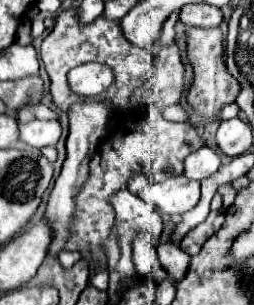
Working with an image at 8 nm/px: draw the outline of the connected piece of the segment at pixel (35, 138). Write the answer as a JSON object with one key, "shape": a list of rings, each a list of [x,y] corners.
{"shape":[[[33,120],[29,124],[21,124],[21,140],[35,148],[55,146],[61,138],[61,124],[57,120]]]}

